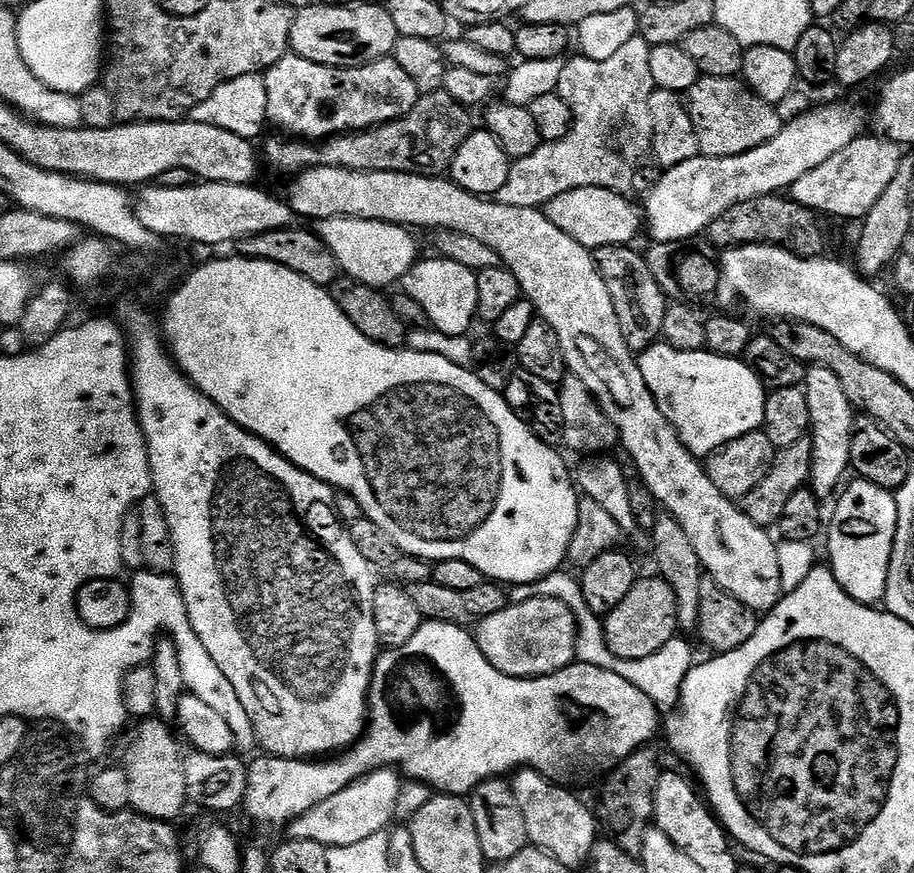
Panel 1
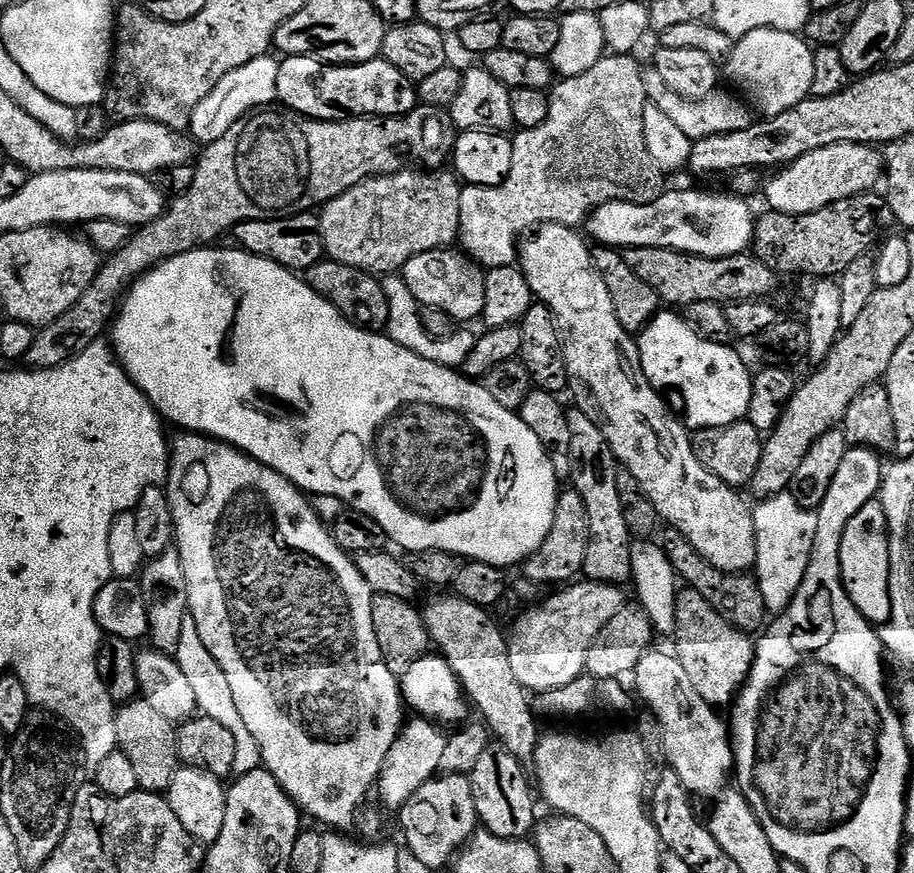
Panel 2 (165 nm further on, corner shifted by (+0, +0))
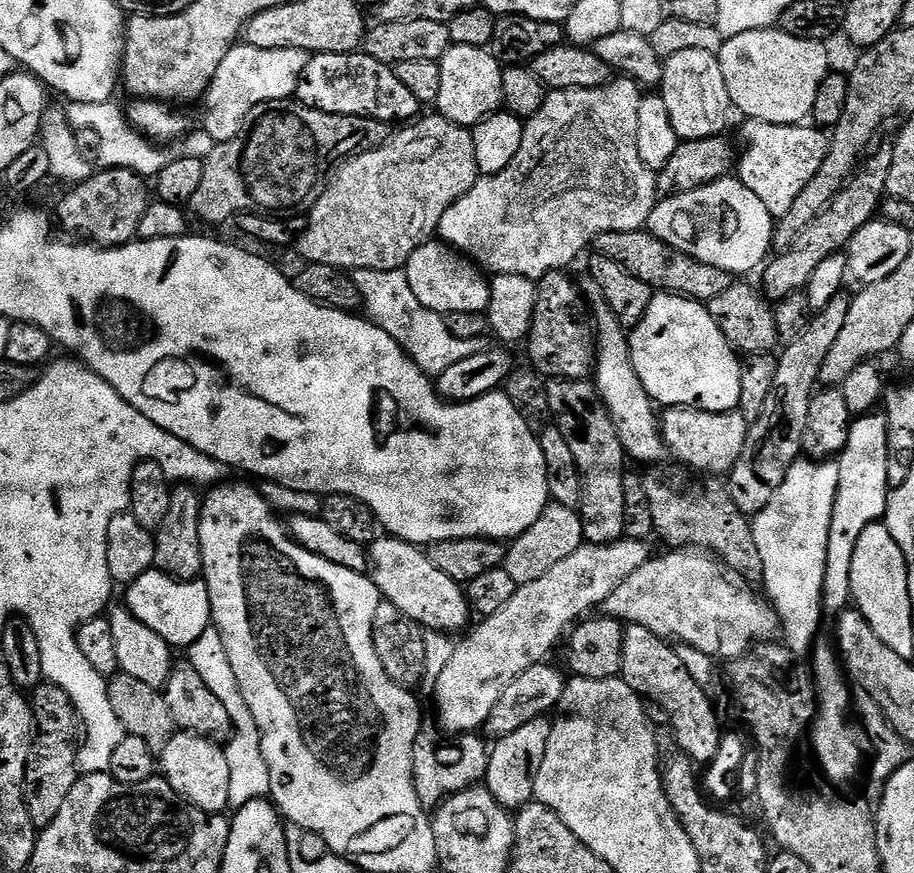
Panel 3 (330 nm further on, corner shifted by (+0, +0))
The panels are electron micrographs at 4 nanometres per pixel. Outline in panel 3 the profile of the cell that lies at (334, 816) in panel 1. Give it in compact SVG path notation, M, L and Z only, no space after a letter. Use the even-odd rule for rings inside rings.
M627 538L623 540L616 540L612 544L590 544L584 543L584 545L578 550L574 550L574 554L570 554L570 558L564 559L563 562L558 562L558 566L553 566L551 570L546 570L546 574L542 574L542 578L538 578L534 582L529 584L518 586L517 590L510 601L497 611L484 619L481 619L476 628L475 626L455 645L448 663L445 665L441 675L438 677L438 682L435 686L433 701L436 702L436 710L442 723L448 727L447 731L452 734L459 734L461 732L476 732L483 729L485 722L490 716L490 711L498 702L498 698L502 696L505 688L516 680L522 672L534 666L535 664L543 664L549 659L548 655L552 652L552 647L561 640L562 637L569 631L570 626L575 625L581 618L587 617L591 608L599 609L605 602L606 598L610 598L610 594L614 594L614 590L618 590L618 586L622 586L622 582L626 582L626 578L630 578L630 574L634 574L634 570L638 570L638 566L642 566L648 559L650 559L650 551L648 552L649 545L643 540L629 540Z

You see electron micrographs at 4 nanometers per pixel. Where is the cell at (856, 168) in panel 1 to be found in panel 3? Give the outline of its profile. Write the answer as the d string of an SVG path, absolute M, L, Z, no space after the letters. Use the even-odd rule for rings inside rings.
M745 119L743 123L744 129L740 136L744 139L745 148L744 152L742 148L738 156L738 179L747 188L754 190L754 194L762 198L766 210L778 218L790 210L794 198L802 194L806 182L818 174L818 166L822 166L828 153L829 137L816 126L806 128L800 124L776 125L751 119Z

